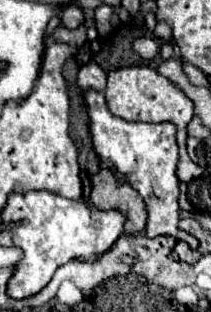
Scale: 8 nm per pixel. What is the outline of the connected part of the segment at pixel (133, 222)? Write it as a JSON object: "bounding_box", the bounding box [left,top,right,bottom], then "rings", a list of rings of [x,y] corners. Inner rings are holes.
{"bounding_box":[91,168,147,232],"rings":[[[101,168],[91,178],[91,204],[97,210],[119,210],[125,216],[125,230],[127,232],[143,232],[147,222],[147,212],[141,196],[129,186],[117,186],[115,176],[111,170]]]}

